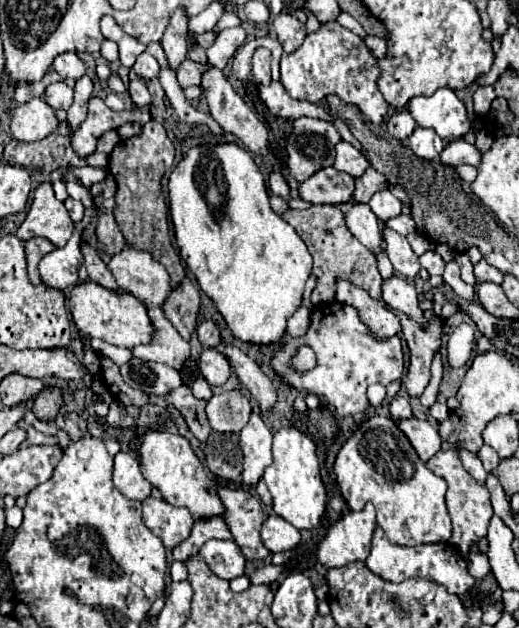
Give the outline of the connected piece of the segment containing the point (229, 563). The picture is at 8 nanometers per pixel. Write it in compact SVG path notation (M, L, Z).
M210 539L204 543L200 555L206 561L206 565L214 571L214 575L218 575L220 579L232 581L234 577L244 575L246 559L234 541Z

